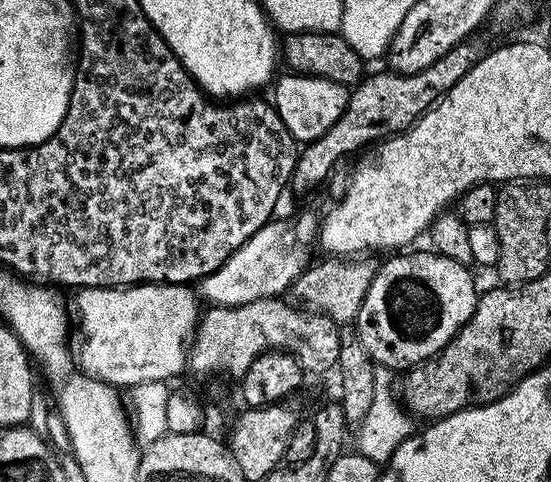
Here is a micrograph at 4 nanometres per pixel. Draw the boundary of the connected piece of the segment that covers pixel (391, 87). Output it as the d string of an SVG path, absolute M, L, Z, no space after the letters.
M468 38L462 44L453 46L433 66L425 66L425 70L417 70L417 74L401 74L384 70L364 75L358 84L350 89L345 106L345 114L321 134L312 144L302 145L295 157L295 169L291 175L290 191L309 192L317 187L350 152L363 148L366 144L374 145L388 136L406 132L444 96L449 89L457 86L477 62L487 55L489 44L483 40Z

